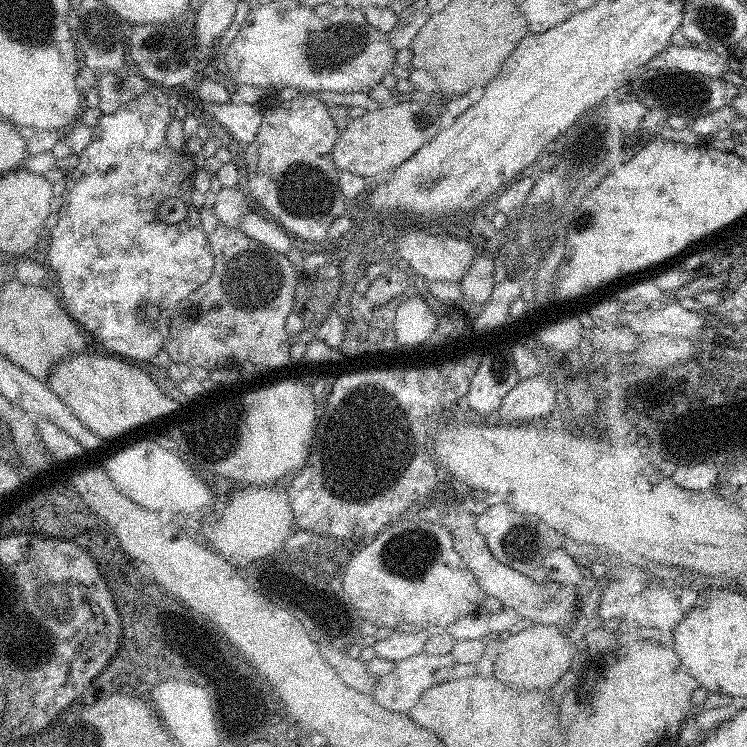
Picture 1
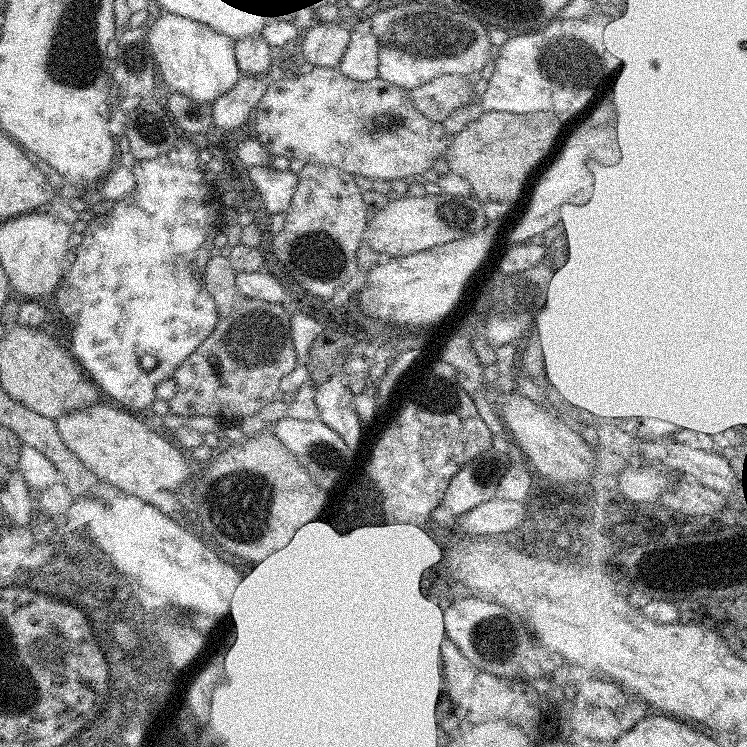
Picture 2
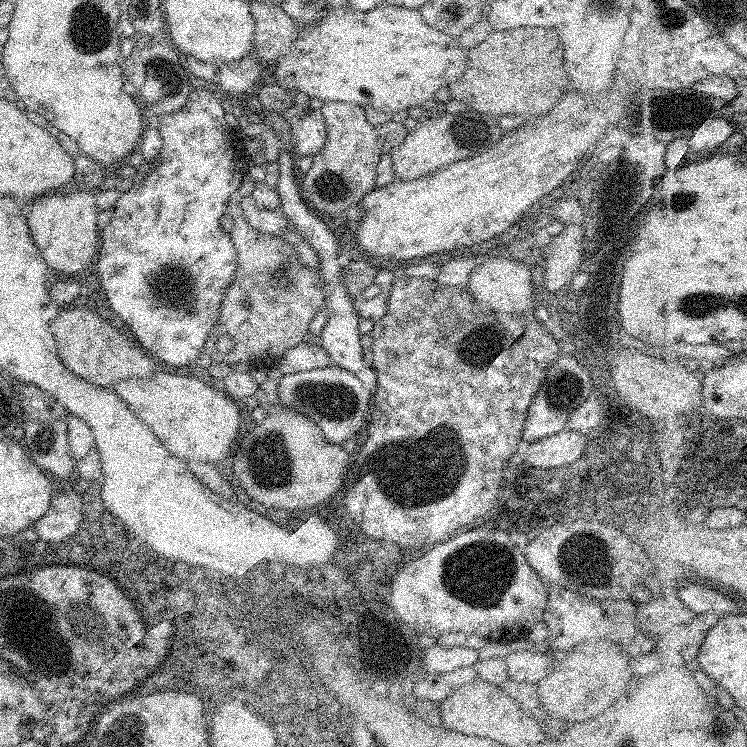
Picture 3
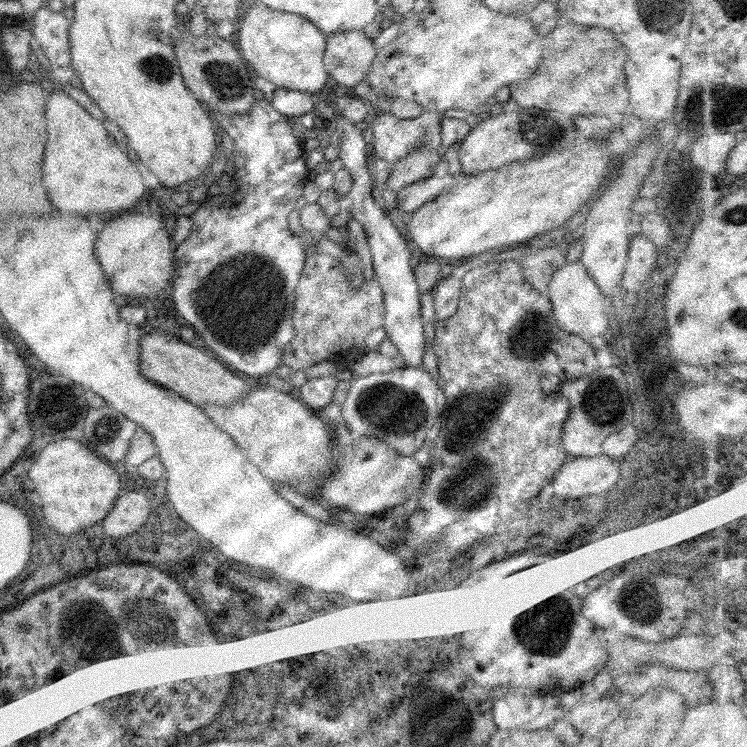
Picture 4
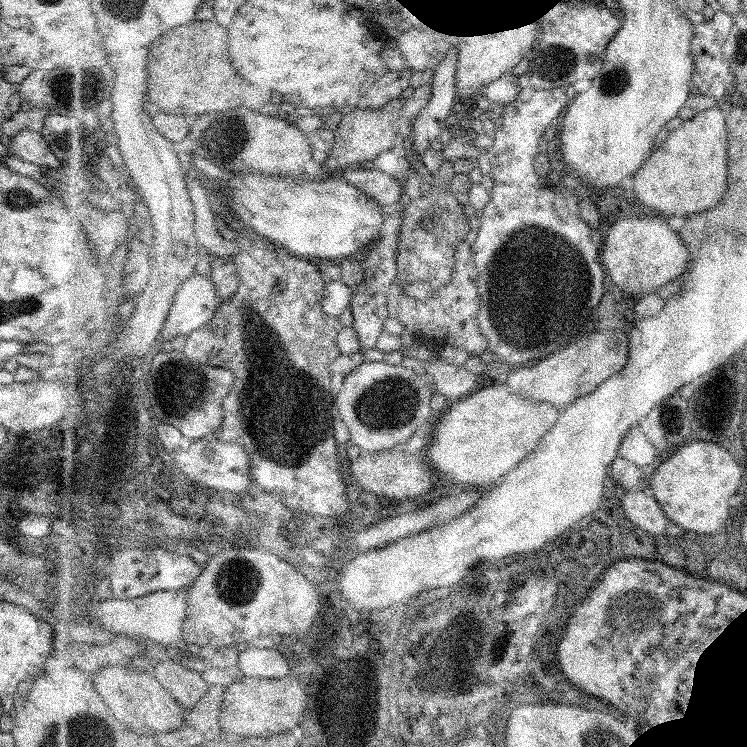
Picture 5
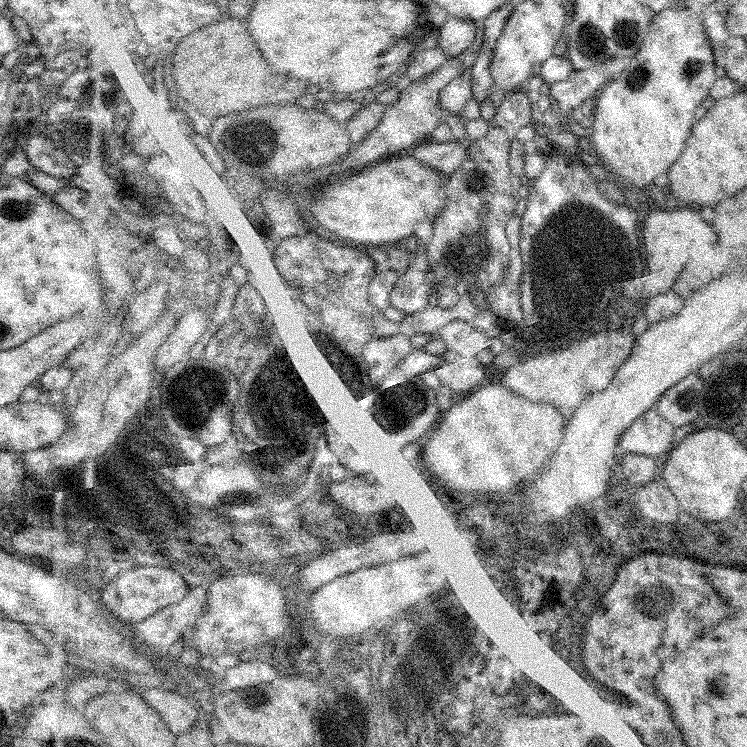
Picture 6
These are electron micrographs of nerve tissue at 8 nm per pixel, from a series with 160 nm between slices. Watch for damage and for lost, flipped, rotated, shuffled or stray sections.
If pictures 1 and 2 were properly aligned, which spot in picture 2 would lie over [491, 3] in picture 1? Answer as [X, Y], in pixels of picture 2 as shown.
[536, 115]

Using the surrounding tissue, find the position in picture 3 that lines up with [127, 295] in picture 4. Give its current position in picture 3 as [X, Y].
[61, 282]

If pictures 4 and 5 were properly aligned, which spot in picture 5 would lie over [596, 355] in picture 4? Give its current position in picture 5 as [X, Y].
[184, 344]

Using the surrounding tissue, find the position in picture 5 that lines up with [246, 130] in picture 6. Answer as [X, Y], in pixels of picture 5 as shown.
[209, 139]

